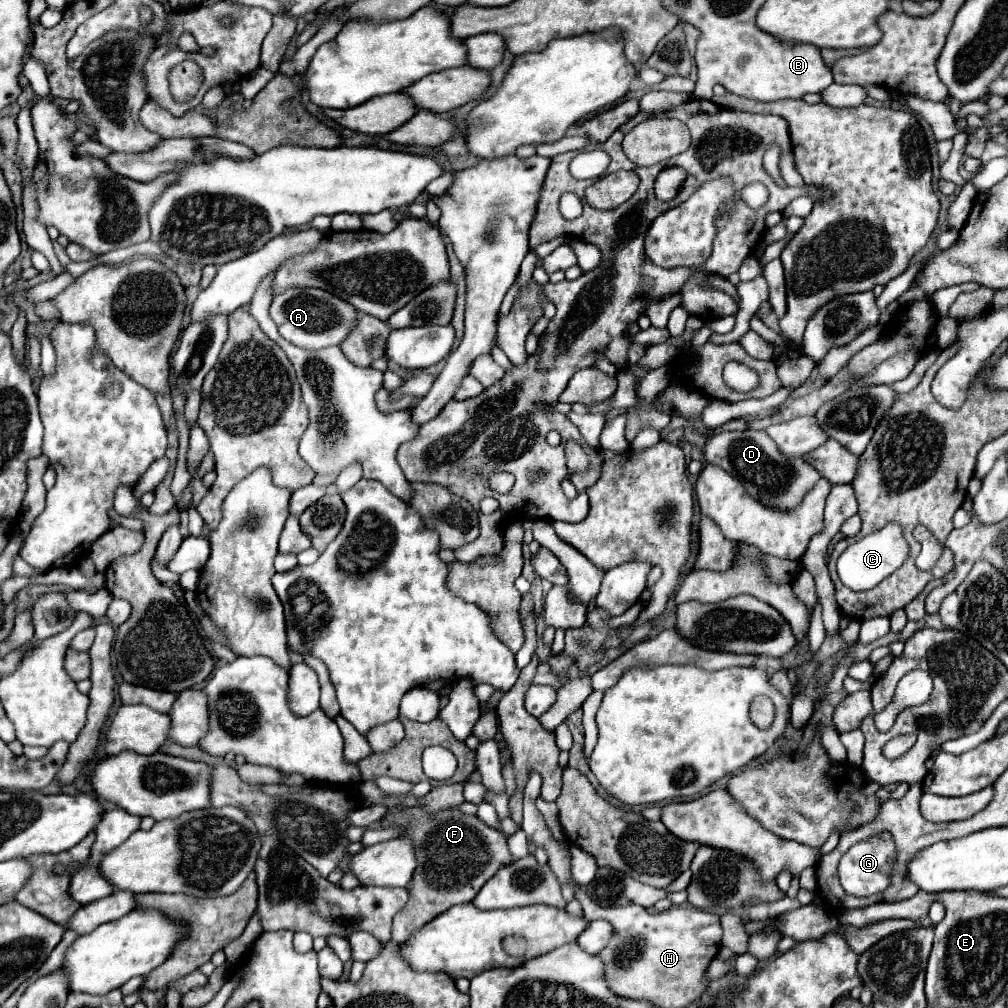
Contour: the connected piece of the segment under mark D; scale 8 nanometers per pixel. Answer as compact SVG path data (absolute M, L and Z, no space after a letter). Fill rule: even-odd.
M748 428L744 432L712 434L706 438L706 446L702 452L708 464L720 466L722 470L738 478L746 486L750 496L776 508L794 508L802 500L804 492L808 492L808 488L812 488L812 484L820 480L820 474L802 458L788 460L786 456L780 456L776 444L772 444L764 430Z

